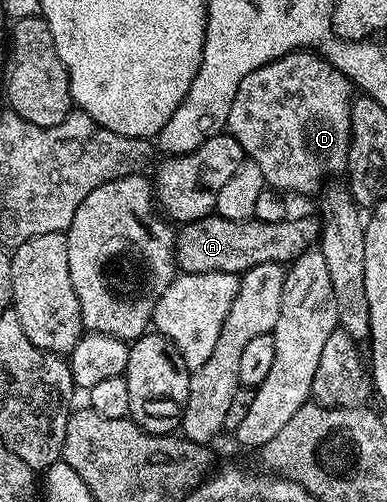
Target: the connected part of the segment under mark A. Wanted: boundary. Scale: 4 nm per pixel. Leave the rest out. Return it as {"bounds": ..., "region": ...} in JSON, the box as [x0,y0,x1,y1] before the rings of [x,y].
{"bounds":[174,214,322,274],"region":[[[217,214],[206,216],[202,220],[194,220],[191,224],[181,225],[177,229],[174,242],[174,258],[177,267],[183,273],[188,272],[232,272],[241,274],[252,270],[252,266],[260,266],[264,262],[272,262],[283,266],[289,265],[300,254],[311,251],[319,243],[322,235],[322,221],[317,215],[298,216],[295,220],[273,218],[258,220],[229,220]]]}

